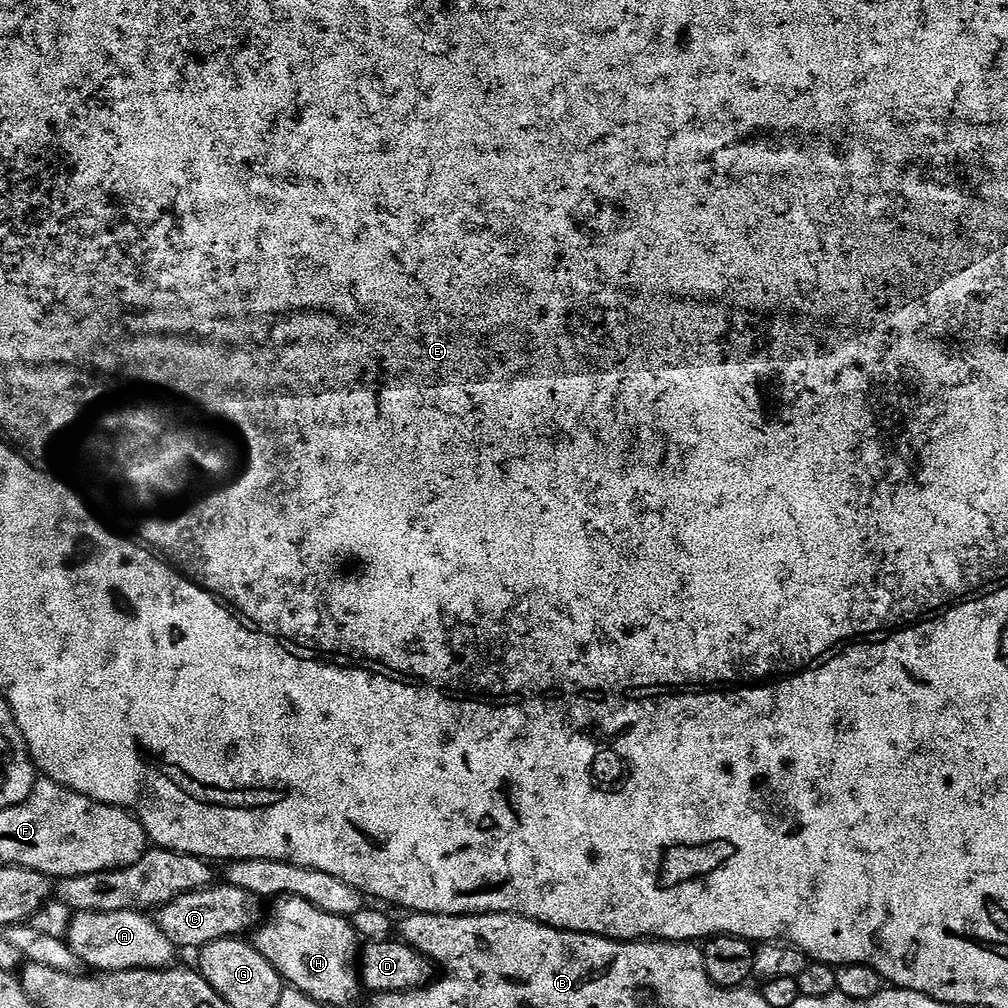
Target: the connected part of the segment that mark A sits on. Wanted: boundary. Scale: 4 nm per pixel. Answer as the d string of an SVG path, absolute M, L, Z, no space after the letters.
M143 911L78 912L70 922L67 937L70 950L78 954L85 969L125 972L139 968L170 968L177 963L178 949L162 934L155 919Z

